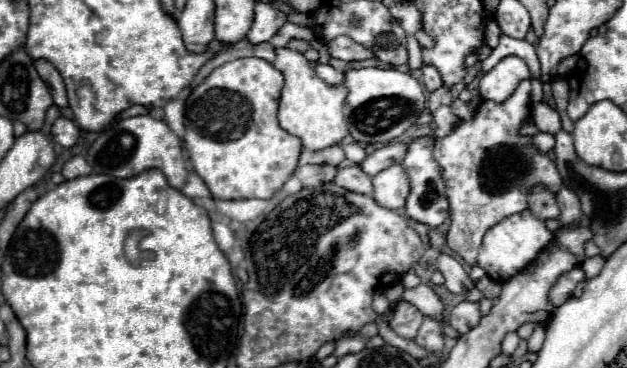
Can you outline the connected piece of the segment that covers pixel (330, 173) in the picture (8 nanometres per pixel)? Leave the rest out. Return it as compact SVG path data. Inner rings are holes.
M302 165L296 169L296 177L302 181L302 187L320 187L322 183L330 183L336 175L336 167L330 165Z

